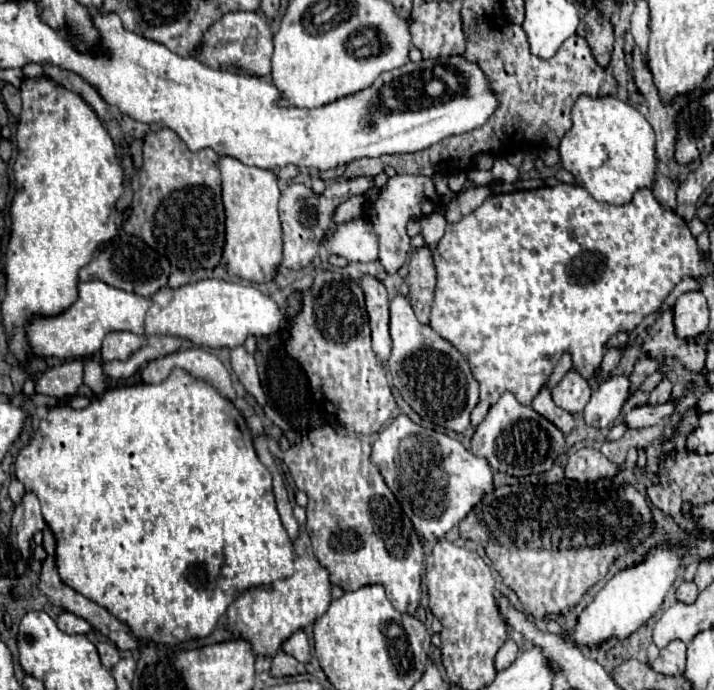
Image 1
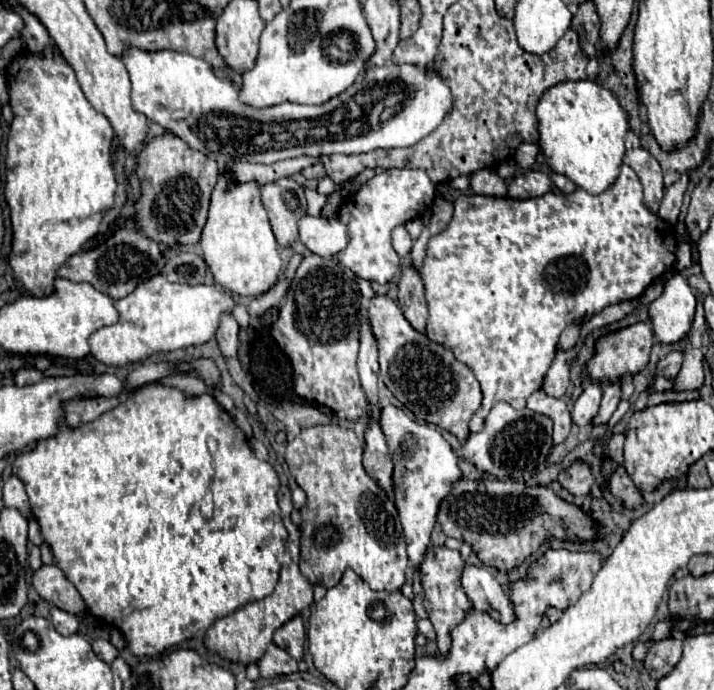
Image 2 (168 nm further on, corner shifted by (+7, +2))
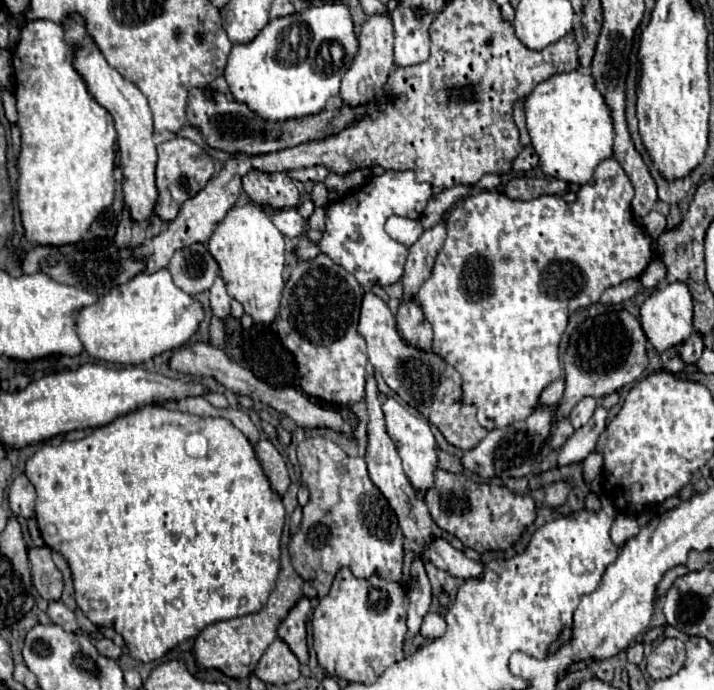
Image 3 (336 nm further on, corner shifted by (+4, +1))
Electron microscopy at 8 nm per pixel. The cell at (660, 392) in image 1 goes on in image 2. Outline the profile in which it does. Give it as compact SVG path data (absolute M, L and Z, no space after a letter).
M671 351L667 357L663 357L657 363L657 377L677 377L681 363L683 363L683 353L681 351Z

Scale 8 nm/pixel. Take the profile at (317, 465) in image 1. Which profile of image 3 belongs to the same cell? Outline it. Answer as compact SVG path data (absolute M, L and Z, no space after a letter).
M326 436L304 438L296 448L296 454L298 454L300 470L302 470L302 484L308 486L310 500L304 506L304 518L302 518L300 530L292 536L288 548L292 556L292 566L302 576L302 580L312 584L320 598L328 594L336 572L344 566L348 566L356 578L370 578L376 574L384 580L400 582L402 566L404 566L404 548L402 548L404 534L400 532L398 518L388 508L386 498L368 478L364 458L348 456L334 440Z

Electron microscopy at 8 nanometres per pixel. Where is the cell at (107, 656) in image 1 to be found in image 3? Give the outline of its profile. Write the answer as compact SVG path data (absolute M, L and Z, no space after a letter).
M108 638L98 640L98 642L96 642L96 648L98 648L98 652L100 652L102 656L108 656L108 658L112 658L112 660L118 660L118 656L122 654L120 646L116 646L116 644L114 644L112 640L108 640Z

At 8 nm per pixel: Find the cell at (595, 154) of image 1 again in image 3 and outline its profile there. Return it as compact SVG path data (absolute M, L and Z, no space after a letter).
M576 70L554 74L540 82L526 98L524 112L532 148L540 156L540 168L546 176L574 184L592 184L598 164L612 158L616 134L610 108L590 74Z

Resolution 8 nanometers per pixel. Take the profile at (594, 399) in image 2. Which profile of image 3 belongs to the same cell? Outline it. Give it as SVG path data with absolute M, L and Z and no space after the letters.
M592 396L582 398L582 400L572 408L572 412L568 414L572 426L578 430L578 428L582 428L584 424L588 424L588 420L592 418L596 406L598 406L598 400L596 400L596 398L592 398Z

